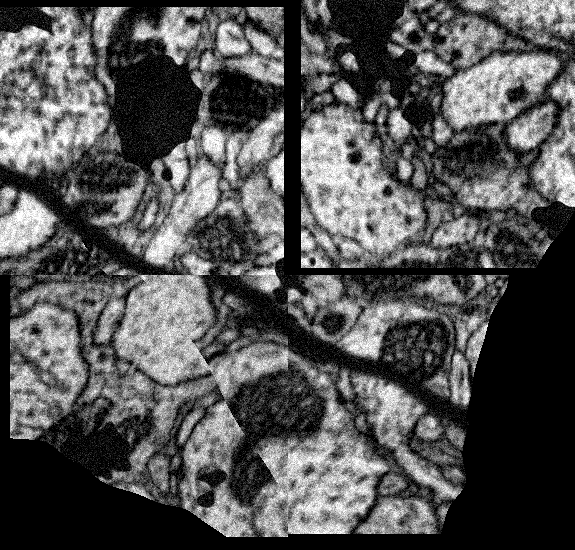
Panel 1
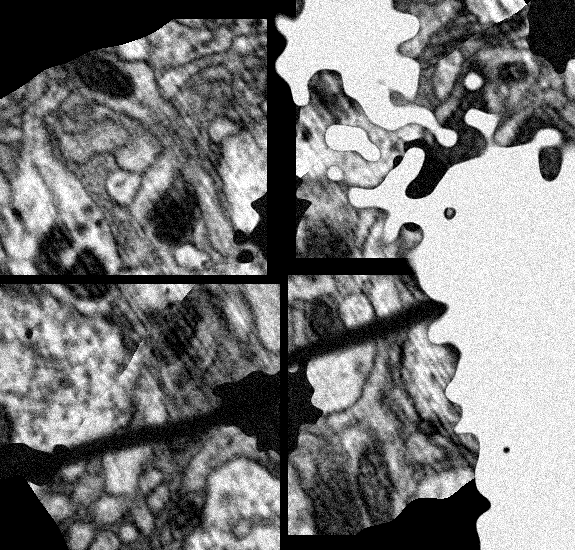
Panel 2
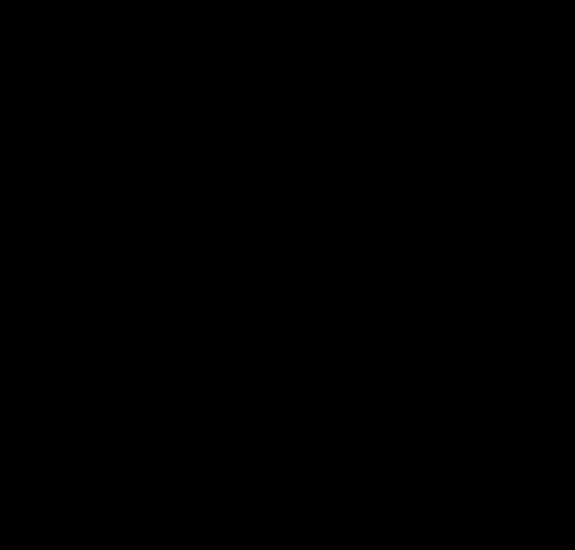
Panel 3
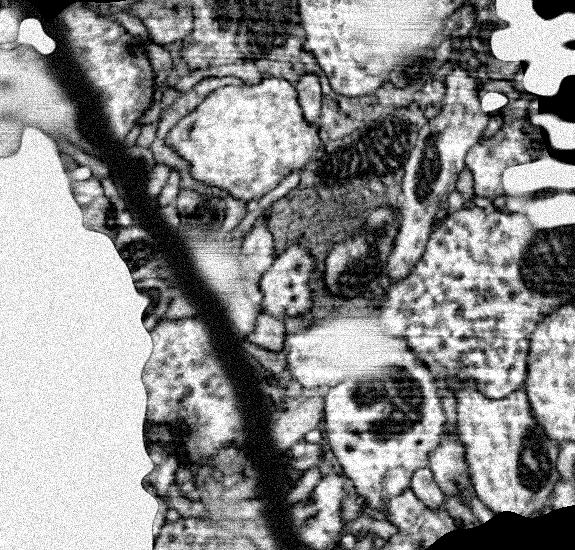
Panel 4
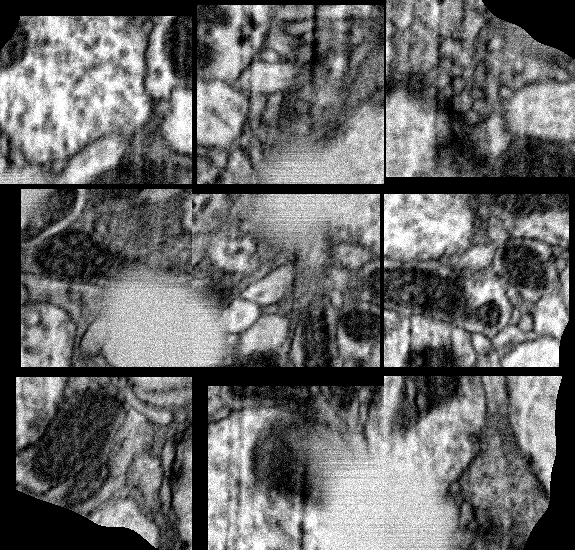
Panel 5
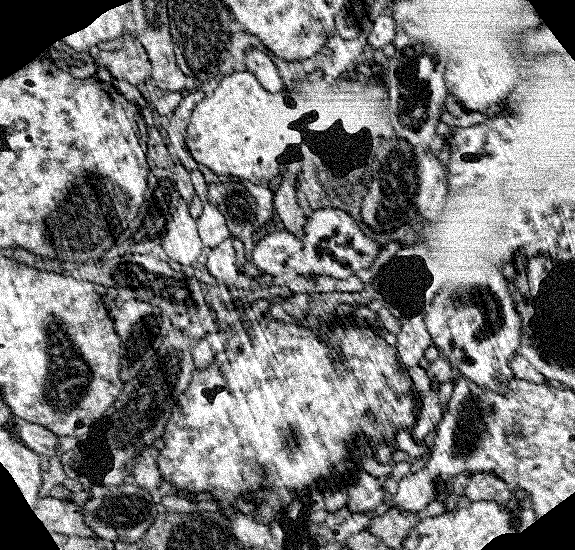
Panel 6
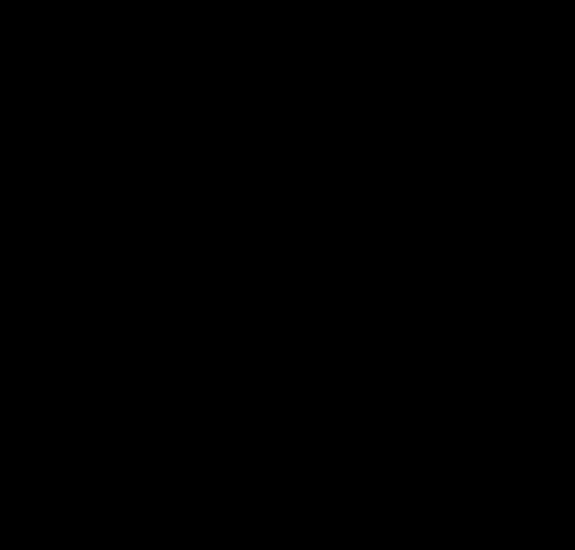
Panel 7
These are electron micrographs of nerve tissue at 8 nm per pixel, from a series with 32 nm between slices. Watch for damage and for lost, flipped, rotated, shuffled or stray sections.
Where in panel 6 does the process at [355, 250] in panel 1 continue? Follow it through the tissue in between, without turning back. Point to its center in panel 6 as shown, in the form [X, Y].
[204, 351]

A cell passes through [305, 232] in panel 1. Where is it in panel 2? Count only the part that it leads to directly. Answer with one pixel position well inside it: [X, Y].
[369, 213]

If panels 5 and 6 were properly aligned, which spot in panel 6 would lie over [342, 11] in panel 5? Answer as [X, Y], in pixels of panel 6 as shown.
[445, 439]

